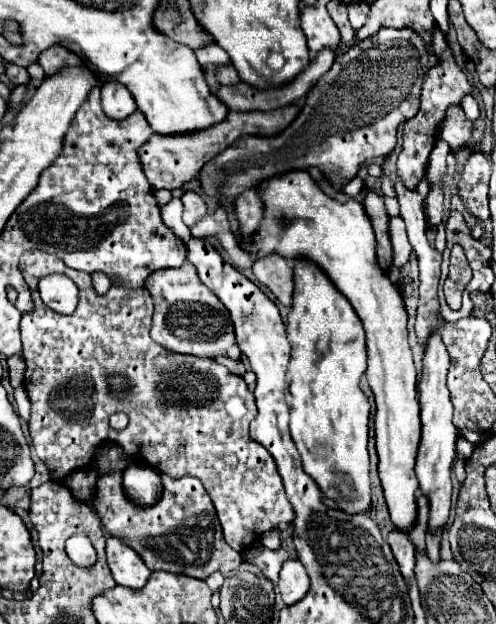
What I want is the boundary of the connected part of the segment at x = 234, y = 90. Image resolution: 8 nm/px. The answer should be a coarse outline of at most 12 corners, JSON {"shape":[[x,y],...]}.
{"shape":[[323,51],[295,81],[257,91],[221,85],[215,95],[229,111],[273,111],[291,105],[331,69]]}

